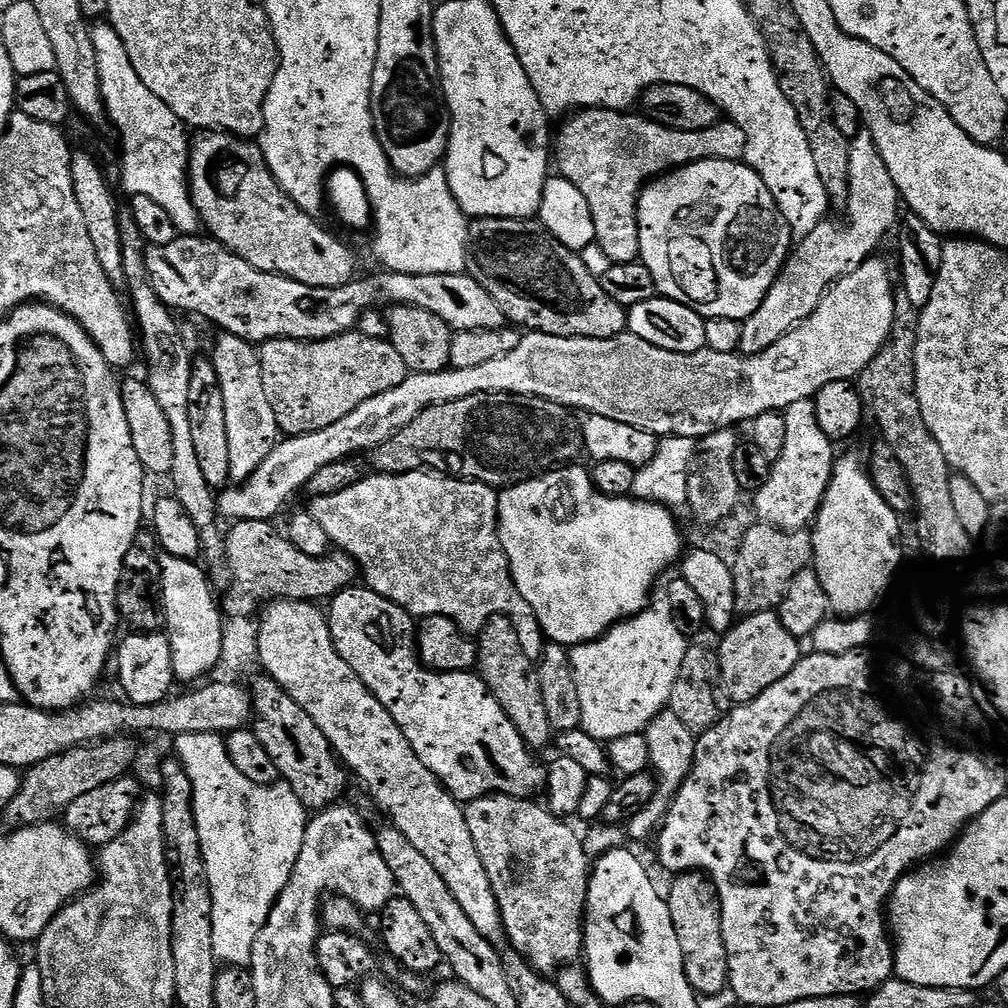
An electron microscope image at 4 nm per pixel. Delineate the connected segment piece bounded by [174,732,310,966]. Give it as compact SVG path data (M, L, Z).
M217 733L182 734L181 736L175 737L174 744L176 744L176 752L174 752L175 759L179 760L181 766L186 770L186 774L190 778L190 786L192 787L194 822L196 823L198 842L200 843L200 850L202 852L202 858L204 859L206 878L210 886L210 898L212 899L212 952L221 965L251 965L254 938L258 938L258 930L260 930L266 922L266 918L272 909L272 904L280 897L281 890L286 886L286 882L290 880L292 867L302 848L302 838L306 834L310 819L309 809L305 808L304 803L298 798L298 794L294 794L294 790L289 784L283 782L274 784L250 782L250 778L246 778L246 774L242 774L238 771L238 766L234 766L234 764L230 762L228 752L224 749L224 740L221 739Z

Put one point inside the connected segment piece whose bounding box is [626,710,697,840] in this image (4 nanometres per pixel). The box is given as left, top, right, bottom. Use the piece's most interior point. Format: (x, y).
(671, 745)

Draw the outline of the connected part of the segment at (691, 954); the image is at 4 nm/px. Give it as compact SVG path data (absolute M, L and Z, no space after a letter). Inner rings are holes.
M681 872L675 877L672 889L666 892L670 918L674 926L674 934L678 938L678 946L684 959L684 973L692 989L701 997L716 996L728 988L728 955L724 949L724 939L720 933L720 902L716 899L716 887L702 872Z

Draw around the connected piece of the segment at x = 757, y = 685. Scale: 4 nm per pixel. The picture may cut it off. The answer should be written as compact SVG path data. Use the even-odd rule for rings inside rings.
M775 611L759 612L737 619L732 629L723 633L719 640L719 687L725 697L728 695L732 699L733 705L749 704L754 698L758 698L762 690L786 678L786 674L790 674L790 670L794 670L794 666L802 658L801 641L792 636L786 626L782 626Z

